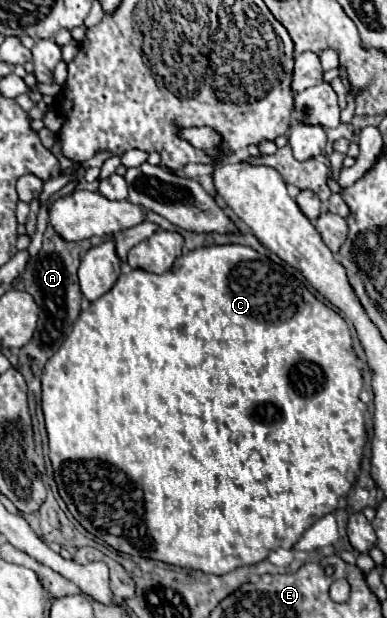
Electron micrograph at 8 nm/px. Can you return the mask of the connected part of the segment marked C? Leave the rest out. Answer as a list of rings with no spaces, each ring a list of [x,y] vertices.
[[[212,245],[212,247],[202,247],[202,249],[194,249],[186,255],[180,255],[174,261],[174,267],[162,275],[154,275],[142,269],[132,269],[130,273],[122,273],[116,281],[116,285],[104,293],[98,301],[94,301],[86,311],[80,313],[80,317],[76,319],[72,333],[66,337],[64,345],[54,353],[54,357],[46,363],[44,367],[44,375],[42,375],[42,411],[46,417],[46,431],[48,431],[48,443],[50,443],[50,461],[54,467],[54,481],[58,485],[60,497],[66,501],[70,513],[74,515],[74,519],[92,535],[96,535],[98,539],[106,541],[110,547],[114,547],[120,553],[128,553],[134,557],[150,557],[150,559],[158,559],[170,565],[178,565],[178,567],[186,567],[186,569],[198,569],[204,573],[214,573],[214,575],[224,575],[230,573],[238,567],[244,565],[256,565],[260,561],[264,561],[268,557],[270,551],[274,549],[292,549],[296,545],[296,541],[302,537],[302,533],[320,517],[332,513],[338,509],[338,503],[342,497],[348,495],[350,487],[356,481],[356,473],[360,469],[360,461],[362,461],[362,449],[366,443],[366,429],[364,429],[364,413],[366,413],[366,403],[360,401],[360,391],[362,391],[362,375],[358,369],[358,357],[352,349],[352,335],[348,329],[348,323],[342,319],[342,315],[338,315],[334,309],[330,309],[328,305],[324,305],[322,301],[318,301],[308,289],[306,285],[296,279],[292,273],[288,273],[282,265],[276,265],[274,261],[270,261],[266,255],[260,255],[258,251],[254,251],[252,247],[244,247],[244,245]]]

